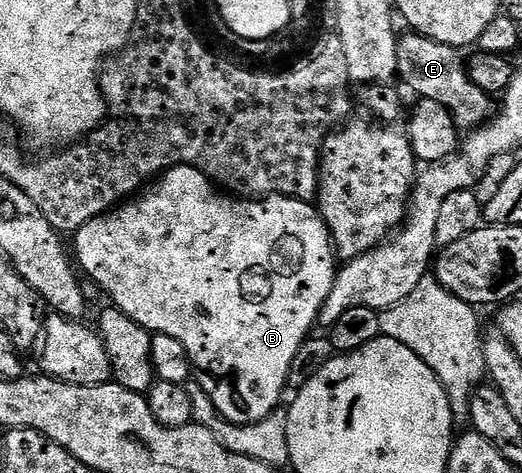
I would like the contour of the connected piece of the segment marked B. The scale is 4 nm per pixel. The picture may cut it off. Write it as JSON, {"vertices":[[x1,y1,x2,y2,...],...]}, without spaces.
{"vertices":[[179,164,177,168,168,169,151,187,141,191,135,198,86,222,86,226,76,231,74,240,76,240,75,263,79,265,82,272,82,267,84,267,85,274,112,299,109,301,115,307,125,312,131,320,142,325,146,331,153,334,166,334,182,342,193,369,204,375,200,380,201,386,204,387,201,389,212,399,213,405,225,420,239,425,257,423,281,407,280,399,284,396,284,387,288,384,292,363,295,362,296,355,299,354,300,347,304,344,304,339,311,334,312,327,315,326,316,319,319,318,320,311,324,308,324,303,331,298,332,287,336,284,338,257,333,248,332,235,328,233,328,228,320,217,319,211,309,201,295,200,289,196,233,198,221,191,213,181,197,169]]}

